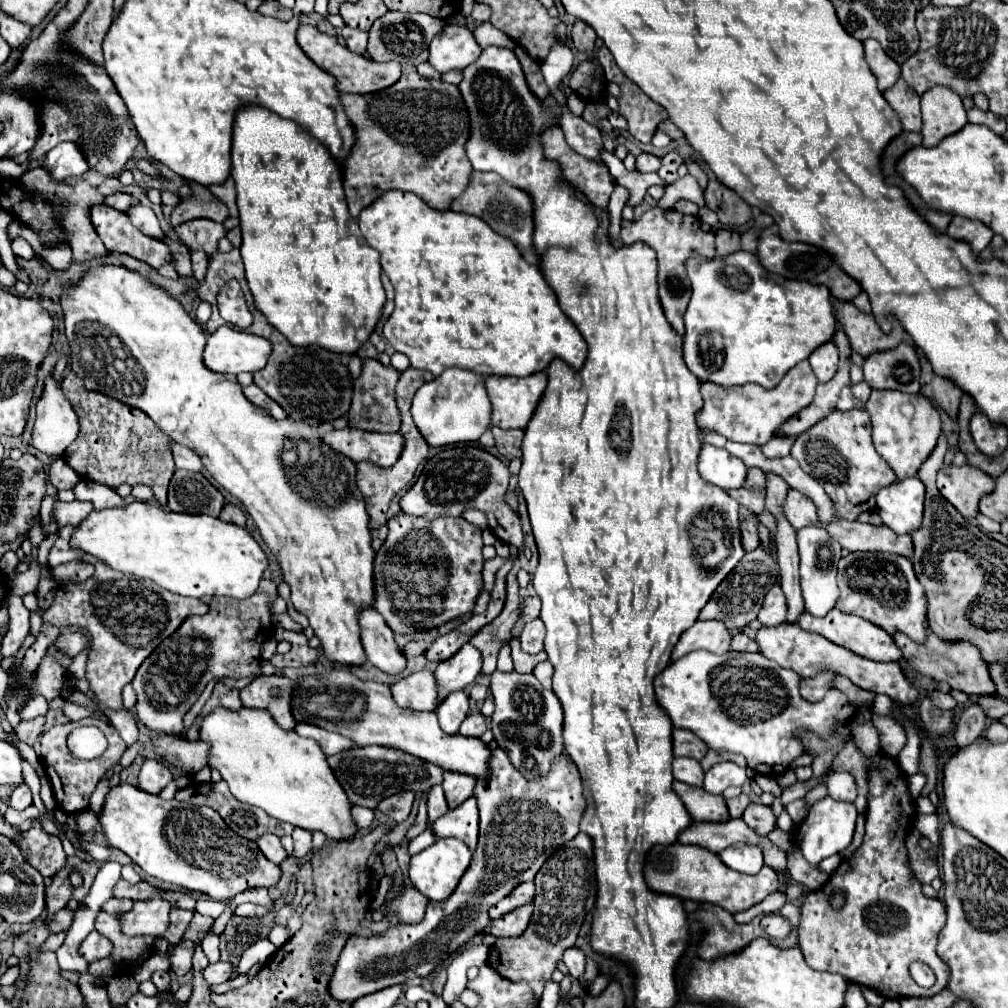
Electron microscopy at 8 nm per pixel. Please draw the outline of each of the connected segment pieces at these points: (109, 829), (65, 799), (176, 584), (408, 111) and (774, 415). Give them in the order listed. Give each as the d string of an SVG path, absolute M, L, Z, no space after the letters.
M120 782L108 790L98 820L112 848L130 856L148 876L174 888L198 890L214 900L228 900L248 888L270 888L280 880L280 868L260 852L258 844L230 830L210 806L194 806L176 798L162 800L134 784Z
M86 718L86 720L80 720L78 724L94 724L94 726L98 726L98 728L104 732L104 736L106 736L106 740L108 740L108 748L106 748L106 752L104 752L100 758L94 758L94 760L76 760L74 756L70 756L70 752L68 752L68 748L66 748L66 736L64 736L64 734L70 734L70 732L72 732L74 722L66 722L66 724L54 726L54 728L50 728L50 730L42 736L42 754L40 754L40 760L42 760L44 768L46 768L48 778L50 778L50 784L52 784L54 798L56 798L58 806L60 806L64 812L68 812L68 814L74 814L74 812L80 812L80 810L86 810L86 808L88 808L90 794L94 792L98 780L100 780L114 764L120 762L120 758L122 758L122 754L124 754L124 750L126 750L124 740L118 736L118 732L116 732L110 724L106 724L106 722L98 720L98 718Z
M138 500L126 506L92 510L72 532L70 546L96 556L112 570L134 578L150 578L174 594L192 598L248 598L256 592L268 564L266 554L246 528L208 514L180 514Z
M408 72L380 92L340 92L338 100L356 130L356 144L342 162L346 200L354 218L384 190L408 190L432 208L448 210L456 196L468 188L472 176L472 166L464 154L468 112L454 84Z
M808 360L800 362L800 366L794 366L772 390L764 390L762 386L754 383L724 388L714 382L702 382L700 392L704 398L704 406L696 414L698 428L700 432L722 434L734 442L748 442L762 446L774 436L774 430L780 428L782 422L786 422L792 414L796 414L798 410L802 410L812 402L816 384L818 378L812 374Z

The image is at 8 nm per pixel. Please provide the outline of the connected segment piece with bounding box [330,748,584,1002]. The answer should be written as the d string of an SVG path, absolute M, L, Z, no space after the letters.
M496 748L492 750L492 778L478 778L474 796L478 800L478 810L480 810L480 840L478 840L478 848L472 854L472 862L466 870L466 874L462 876L460 884L456 886L456 890L442 902L430 902L424 914L424 920L418 924L398 924L394 928L390 928L388 932L384 932L382 936L372 936L372 938L364 938L364 936L352 936L338 962L336 962L336 970L332 976L332 998L340 998L342 1002L354 1002L366 994L378 992L382 988L388 986L396 986L396 984L404 984L406 980L412 980L414 976L428 976L430 972L434 972L440 964L444 964L446 958L450 958L458 948L462 948L468 940L472 940L474 936L482 934L484 928L490 924L490 916L488 916L488 908L498 904L502 898L506 898L518 884L534 880L534 876L538 874L538 870L542 868L542 864L566 842L570 842L576 834L578 834L578 822L580 816L584 812L584 798L582 798L582 780L578 774L578 768L574 764L570 764L566 760L566 756L562 754L548 778L542 780L524 780L524 776L512 766L510 758L504 754L504 750Z

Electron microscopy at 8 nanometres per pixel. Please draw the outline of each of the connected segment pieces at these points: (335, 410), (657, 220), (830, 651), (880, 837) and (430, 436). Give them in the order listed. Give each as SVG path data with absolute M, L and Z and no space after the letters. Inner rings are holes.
M254 308L254 324L246 328L246 332L264 336L274 344L266 368L254 372L254 382L286 410L290 420L304 422L314 428L320 426L322 422L334 422L336 418L342 418L348 412L354 388L352 388L350 370L342 354L330 352L316 344L314 346L290 344L288 338L280 334L258 308Z
M650 208L638 220L622 220L620 228L622 228L620 238L624 244L642 240L656 250L660 302L662 302L668 322L678 330L678 334L684 334L684 310L686 310L688 298L690 298L690 282L688 282L688 276L684 270L684 260L692 258L692 254L700 254L704 258L714 258L716 256L714 234L704 232L700 228L700 220L696 216L688 216L688 214L676 212L676 210L658 210L658 208Z
M782 622L780 626L762 626L756 632L756 642L760 646L760 652L766 658L774 660L782 668L790 668L790 670L798 672L804 678L820 672L822 668L830 668L830 670L836 670L836 674L840 674L840 676L848 676L856 686L860 686L864 690L888 694L890 698L894 698L900 704L914 704L914 700L918 698L918 690L906 680L898 662L866 660L866 658L830 642L822 634L802 630L796 622Z
M872 720L862 722L862 724L852 724L852 736L856 738L858 748L864 752L866 762L868 762L868 782L870 782L870 792L868 792L866 836L864 836L862 846L856 850L856 854L850 856L850 858L846 858L846 860L842 860L842 864L834 870L834 874L830 876L830 880L824 884L822 890L808 892L808 894L804 896L804 902L802 902L802 906L800 906L800 922L798 922L798 930L796 930L796 932L798 932L800 950L802 950L802 954L804 954L806 962L808 962L808 966L812 966L814 970L824 970L824 972L840 974L840 976L844 976L846 980L850 980L850 982L854 982L854 984L860 984L860 986L866 986L866 988L876 990L876 992L878 992L882 998L886 998L886 1000L902 1000L902 998L930 998L930 996L938 994L940 990L944 990L946 984L948 984L948 978L950 978L948 964L946 964L946 962L938 956L938 952L936 952L936 946L938 946L938 934L940 934L940 930L944 928L944 922L946 922L946 908L944 908L944 904L942 904L938 898L928 898L928 896L922 894L922 890L920 890L922 884L920 884L916 878L912 878L912 870L908 870L908 860L904 858L904 838L906 838L908 830L914 828L914 820L916 820L916 806L914 806L912 798L908 796L908 778L906 778L906 774L896 766L894 760L890 760L890 758L886 758L886 756L882 754L882 750L880 750L880 742L878 742L878 732L876 732ZM832 888L834 888L834 890L838 890L838 888L844 890L844 900L846 900L846 902L844 902L842 908L834 908L834 906L830 904ZM916 960L928 964L928 966L934 970L934 974L936 974L936 984L934 984L932 988L920 988L920 986L912 980L912 976L910 976L910 964L916 962Z
M448 368L444 374L422 384L412 400L414 424L430 446L478 442L482 432L490 426L490 412L492 406L484 390L484 378L456 368Z

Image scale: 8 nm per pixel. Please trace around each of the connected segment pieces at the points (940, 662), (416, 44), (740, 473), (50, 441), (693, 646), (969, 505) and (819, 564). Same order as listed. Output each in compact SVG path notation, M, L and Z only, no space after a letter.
M930 628L926 632L926 640L922 644L910 640L902 632L894 634L894 642L902 650L904 660L908 660L908 664L918 674L938 680L938 682L946 682L950 688L962 690L966 694L978 694L978 696L980 694L996 694L994 682L988 672L988 664L982 662L982 654L980 654L980 650L976 650L976 646L970 646L968 642L946 642L940 636L936 636L934 630L930 630Z
M388 10L370 28L368 54L376 62L396 60L396 62L400 62L404 66L418 66L418 64L428 60L428 46L430 46L432 38L442 30L442 26L444 26L444 20L432 18L428 14L422 14L422 12L408 14L408 12Z
M702 444L700 456L698 456L698 472L704 480L730 490L740 488L746 478L746 466L740 462L740 458L734 458L728 454L726 448L716 448L712 444Z
M46 378L46 388L36 404L36 422L32 430L32 446L48 456L62 456L78 436L78 416L62 390L52 378Z
M698 620L690 626L678 640L676 648L672 650L672 662L678 658L694 652L694 650L708 650L712 654L724 654L730 650L730 632L726 630L724 622L720 620Z
M950 464L938 472L938 490L964 518L974 518L978 500L994 490L994 478L970 464Z
M806 526L796 530L796 540L800 548L800 584L804 594L804 604L810 614L824 616L834 608L838 600L838 584L836 584L836 564L840 562L842 546L828 534L822 526Z

